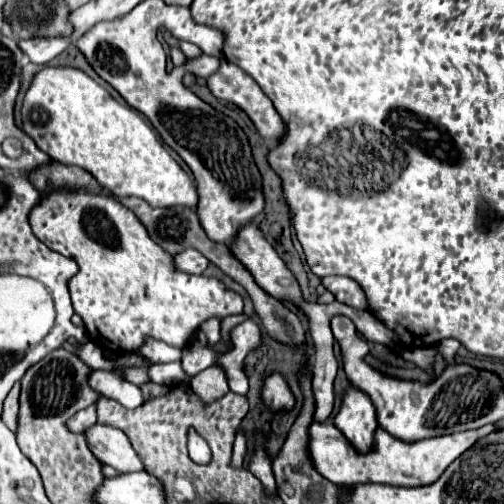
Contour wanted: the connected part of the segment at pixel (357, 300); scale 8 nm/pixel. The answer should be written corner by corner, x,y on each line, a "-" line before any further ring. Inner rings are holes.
325,276
321,278
321,284
335,296
337,302
347,304
357,310
367,310
365,306
365,294
359,290
357,282
343,276

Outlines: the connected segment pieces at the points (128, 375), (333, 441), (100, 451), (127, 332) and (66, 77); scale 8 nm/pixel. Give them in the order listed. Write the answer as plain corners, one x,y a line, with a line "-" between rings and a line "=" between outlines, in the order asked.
115,368
115,370
121,372
125,376
125,380
129,380
129,382
133,382
137,386
141,386
141,382
149,382
147,370
119,370
119,368
=
311,422
309,426
309,458
315,466
315,470
327,478
333,484
345,484
345,486
355,486
355,484
365,484
365,482
377,482
377,484
389,484
389,486
427,486
433,484
445,468
459,458
467,448
471,448
481,436
491,434
497,430
497,426
489,424
479,430
467,430
467,432
457,432
449,436
439,436
439,438
429,438
421,442
399,442
385,430
377,430
375,434
375,448
369,454
359,454
349,440
331,424
331,422
=
93,424
85,430
87,444
101,464
113,466
117,472
139,472
143,470
141,458
131,448
131,442
119,428
107,424
=
75,188
49,190
47,194
41,194
39,206
31,208
29,224
33,234
47,248
77,262
79,272
69,280
73,310
83,318
87,334
95,338
91,342
95,342
101,350
129,354
143,344
145,336
153,336
183,350
185,346
189,346
189,340
199,328
199,324
207,318
225,318
243,312
241,296
233,290
227,290
221,280
175,272
171,254
167,254
159,244
155,244
149,238
145,226
137,220
137,216
123,204
115,202
115,198
111,196
=
45,66
31,80
29,90
25,92
21,104
21,130
37,142
39,150
49,154
53,160
63,164
73,164
87,170
103,190
115,198
137,196
149,202
155,208
171,206
197,206
197,190
193,180
181,170
173,156
165,150
159,134
151,124
145,122
145,116
131,106
119,104
103,86
99,86
85,72
69,66

